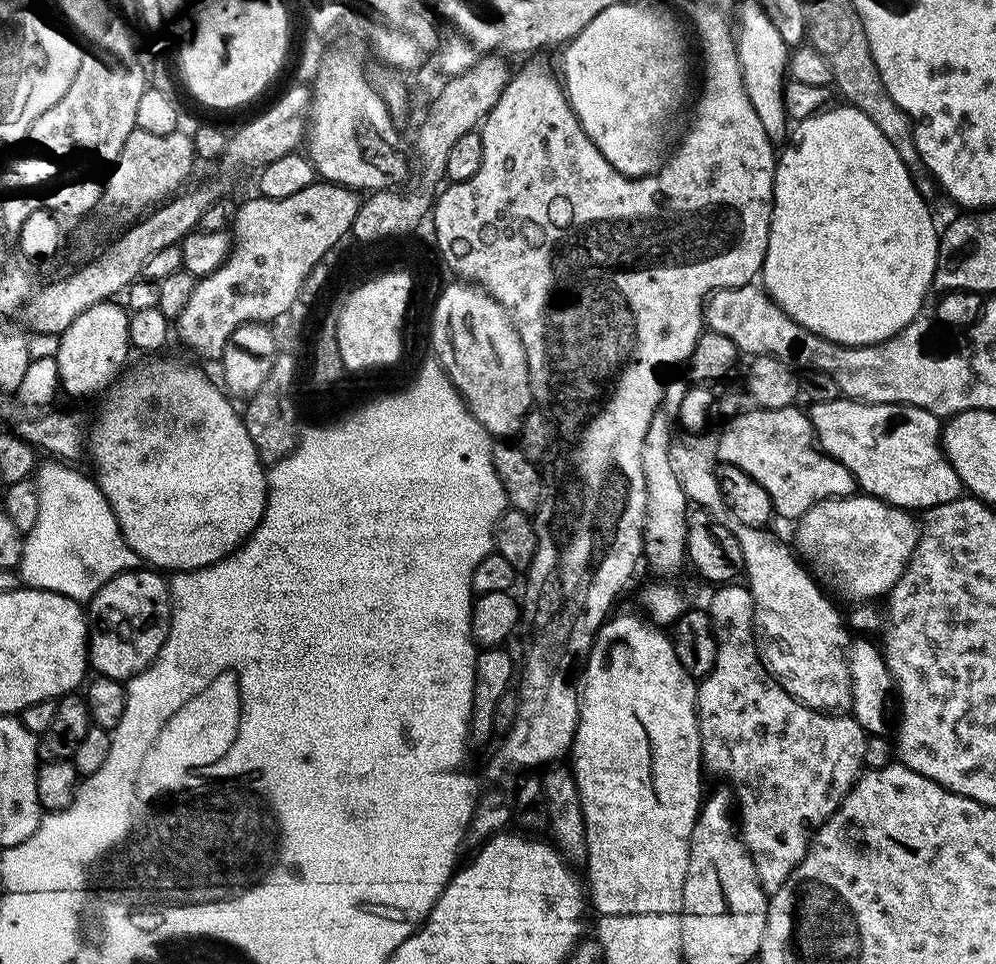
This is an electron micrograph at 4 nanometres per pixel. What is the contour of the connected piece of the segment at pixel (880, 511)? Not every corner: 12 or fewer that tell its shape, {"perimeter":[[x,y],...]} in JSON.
{"perimeter":[[824,500],[795,547],[854,600],[887,597],[916,549],[911,511]]}

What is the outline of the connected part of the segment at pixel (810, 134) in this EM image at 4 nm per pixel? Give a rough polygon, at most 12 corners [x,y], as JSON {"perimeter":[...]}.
{"perimeter":[[851,106],[791,129],[762,287],[857,348],[917,319],[938,224]]}

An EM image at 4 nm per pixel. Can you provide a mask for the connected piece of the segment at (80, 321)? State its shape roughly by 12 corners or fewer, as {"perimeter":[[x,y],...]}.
{"perimeter":[[82,310],[54,351],[59,387],[103,393],[130,353],[129,313]]}

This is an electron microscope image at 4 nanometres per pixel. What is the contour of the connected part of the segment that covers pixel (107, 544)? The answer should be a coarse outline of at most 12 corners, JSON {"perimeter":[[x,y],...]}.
{"perimeter":[[36,472],[19,579],[81,604],[139,567],[96,482]]}

